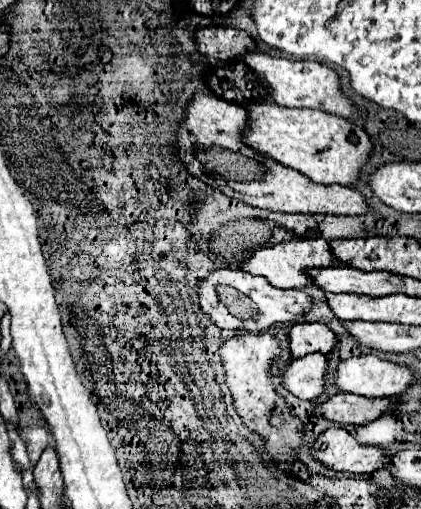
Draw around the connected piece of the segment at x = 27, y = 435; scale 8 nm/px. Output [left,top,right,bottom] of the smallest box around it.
[20,427,48,463]

